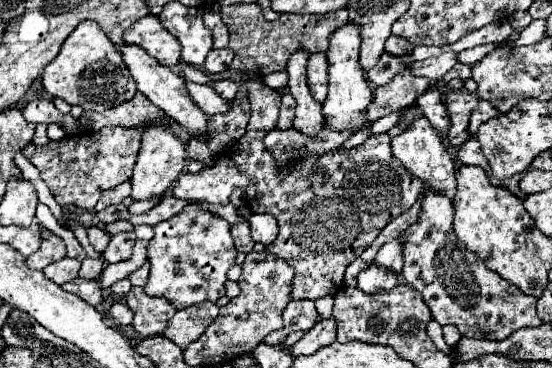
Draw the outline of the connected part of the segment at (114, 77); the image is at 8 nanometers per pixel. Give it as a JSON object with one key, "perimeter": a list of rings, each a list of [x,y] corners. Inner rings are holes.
{"perimeter":[[[82,21],[70,33],[58,57],[46,65],[42,73],[42,85],[52,97],[64,99],[68,105],[80,105],[88,111],[106,111],[108,107],[130,101],[136,93],[136,83],[120,53],[114,49],[104,31],[100,31],[100,27],[92,21]]]}

